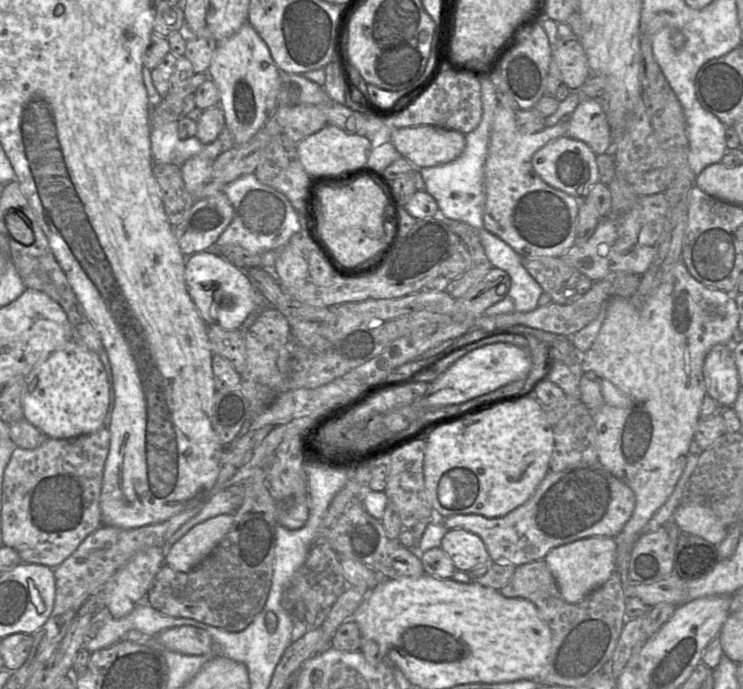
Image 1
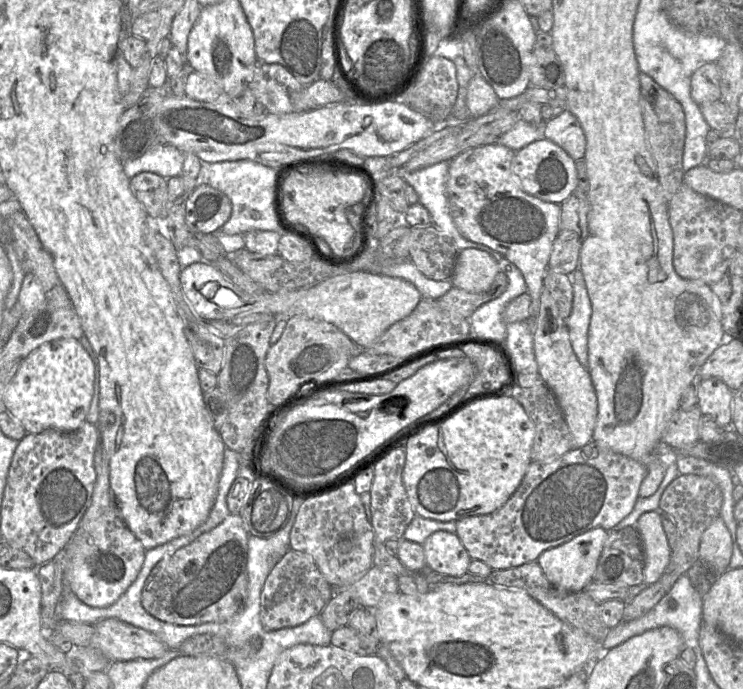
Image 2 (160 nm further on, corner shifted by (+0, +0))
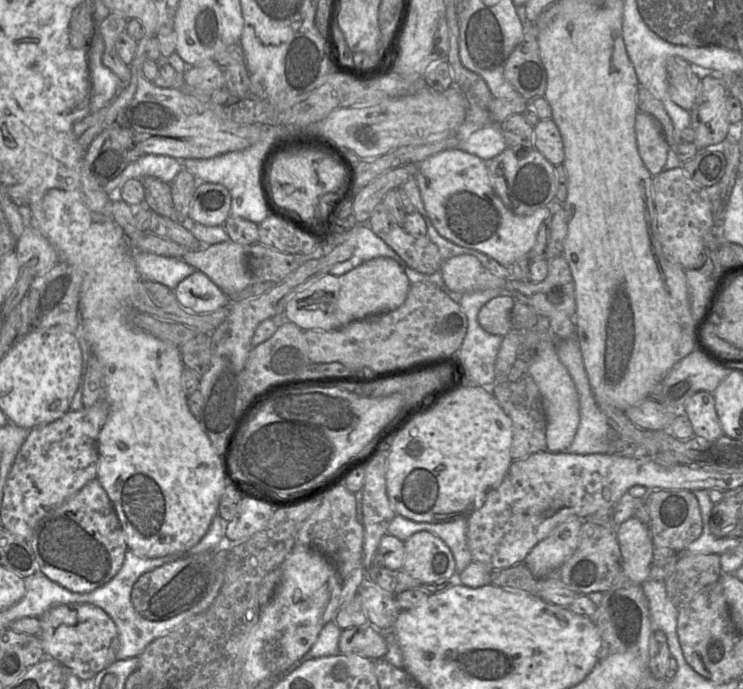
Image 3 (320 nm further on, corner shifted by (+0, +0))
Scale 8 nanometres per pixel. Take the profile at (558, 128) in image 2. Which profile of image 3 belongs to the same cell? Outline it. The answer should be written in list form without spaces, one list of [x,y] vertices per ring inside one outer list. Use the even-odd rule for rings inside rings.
[[[552,119],[534,125],[533,146],[554,166],[563,164],[565,154],[560,131]]]

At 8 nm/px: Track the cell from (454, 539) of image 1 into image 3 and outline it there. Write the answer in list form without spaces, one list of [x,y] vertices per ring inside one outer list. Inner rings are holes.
[[[419,531],[404,541],[402,570],[424,583],[435,583],[456,573],[456,563],[443,540],[431,532]]]

